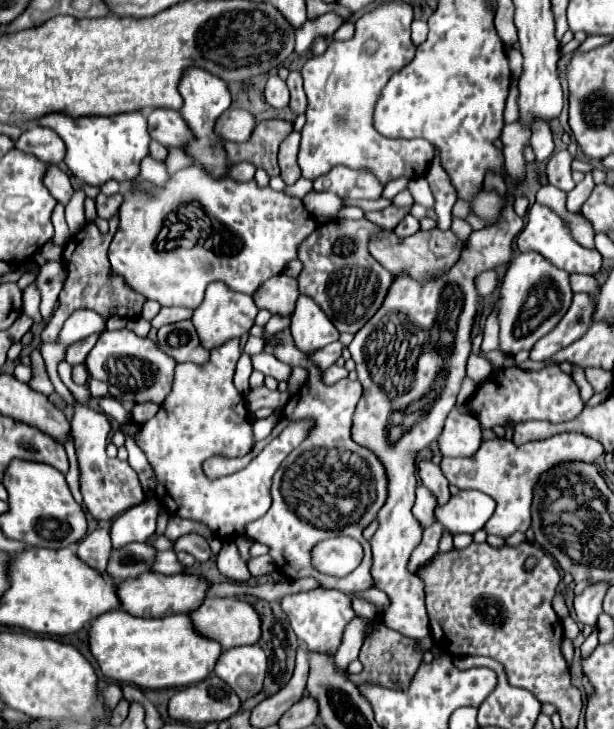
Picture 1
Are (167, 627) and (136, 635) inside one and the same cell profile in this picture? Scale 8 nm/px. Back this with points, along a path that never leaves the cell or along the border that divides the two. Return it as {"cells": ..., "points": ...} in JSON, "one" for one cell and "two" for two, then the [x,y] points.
{"cells":"one","points":[[167,630]]}

